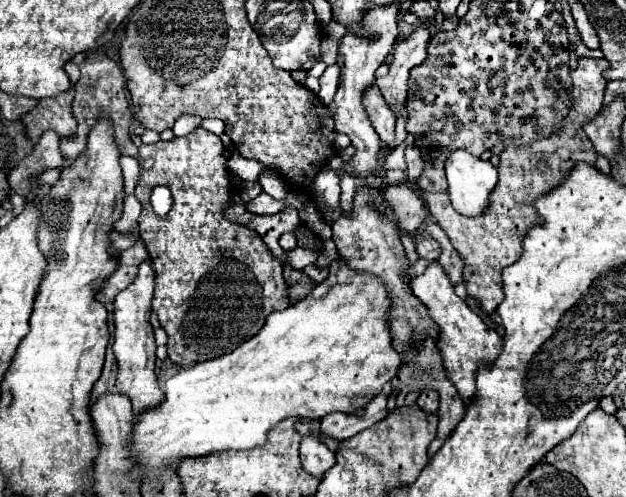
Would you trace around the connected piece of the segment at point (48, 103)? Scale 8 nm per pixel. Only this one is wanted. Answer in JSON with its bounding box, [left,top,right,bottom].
[20,85,74,143]

